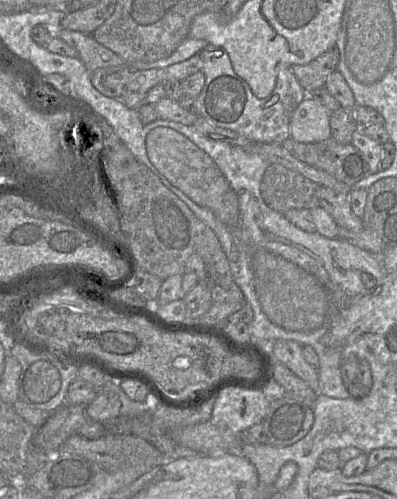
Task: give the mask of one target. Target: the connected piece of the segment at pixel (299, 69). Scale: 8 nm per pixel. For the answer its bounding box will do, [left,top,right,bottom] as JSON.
[290,44,339,96]

